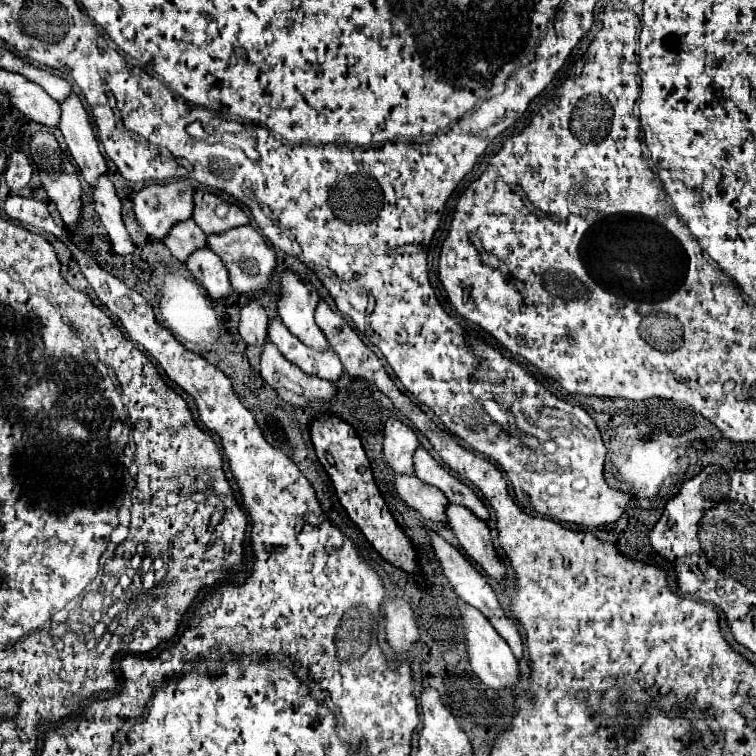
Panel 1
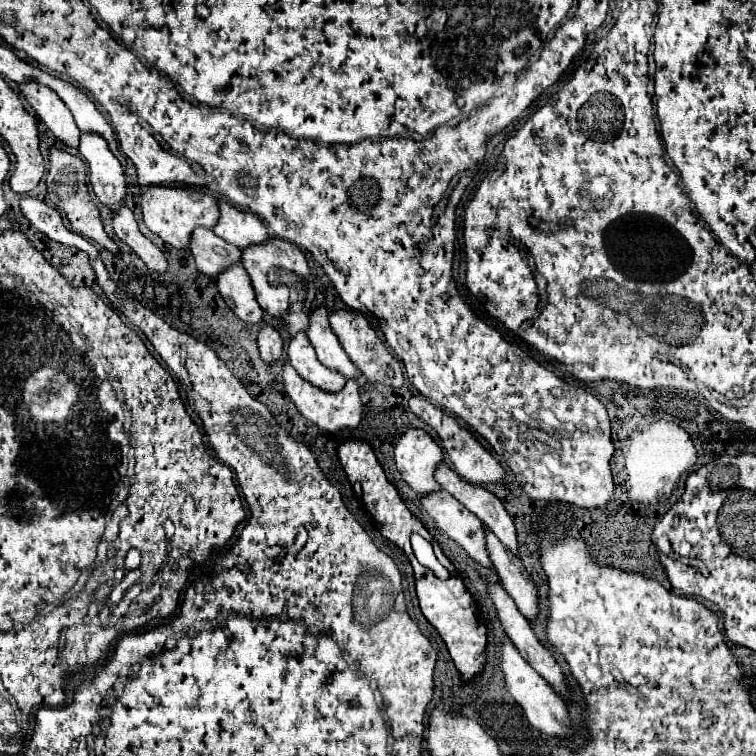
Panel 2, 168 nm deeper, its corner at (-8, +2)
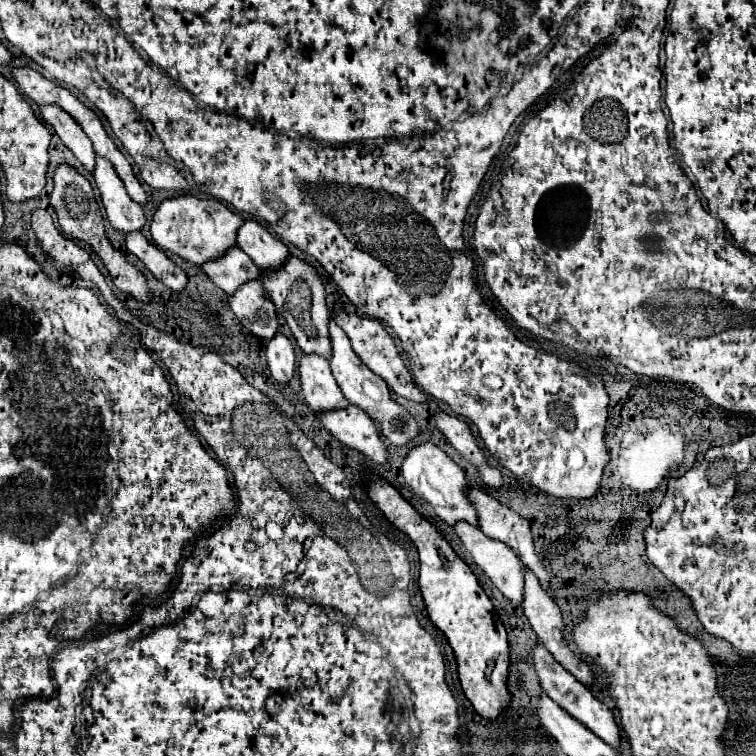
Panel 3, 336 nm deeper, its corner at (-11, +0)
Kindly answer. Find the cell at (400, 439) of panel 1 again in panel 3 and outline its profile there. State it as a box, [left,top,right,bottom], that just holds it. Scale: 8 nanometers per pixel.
[402,443,478,527]

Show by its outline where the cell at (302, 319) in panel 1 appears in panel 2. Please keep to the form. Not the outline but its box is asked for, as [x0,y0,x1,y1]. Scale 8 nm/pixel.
[305,311,361,379]

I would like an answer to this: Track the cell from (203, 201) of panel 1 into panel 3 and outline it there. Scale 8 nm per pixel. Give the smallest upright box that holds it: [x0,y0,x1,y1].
[238,219,290,271]

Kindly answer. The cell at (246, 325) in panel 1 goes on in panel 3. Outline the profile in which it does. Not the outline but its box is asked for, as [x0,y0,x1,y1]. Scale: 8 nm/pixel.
[266,333,296,383]

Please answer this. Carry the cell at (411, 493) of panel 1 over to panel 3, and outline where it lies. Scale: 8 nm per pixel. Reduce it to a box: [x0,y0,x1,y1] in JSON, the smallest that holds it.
[454,523,526,607]

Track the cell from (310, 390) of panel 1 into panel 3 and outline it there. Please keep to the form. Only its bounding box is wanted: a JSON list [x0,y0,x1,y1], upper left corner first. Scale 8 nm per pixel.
[318,405,388,467]

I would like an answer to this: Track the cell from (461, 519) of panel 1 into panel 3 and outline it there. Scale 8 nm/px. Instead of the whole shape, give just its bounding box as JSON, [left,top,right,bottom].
[524,571,594,687]

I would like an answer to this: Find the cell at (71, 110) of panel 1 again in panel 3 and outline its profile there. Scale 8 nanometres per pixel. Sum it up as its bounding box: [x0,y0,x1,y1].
[94,159,146,235]

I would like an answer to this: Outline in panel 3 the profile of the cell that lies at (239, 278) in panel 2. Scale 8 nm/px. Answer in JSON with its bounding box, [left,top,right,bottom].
[230,281,280,341]

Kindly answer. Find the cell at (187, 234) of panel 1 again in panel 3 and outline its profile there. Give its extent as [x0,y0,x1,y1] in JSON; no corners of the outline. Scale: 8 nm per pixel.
[202,247,260,295]

